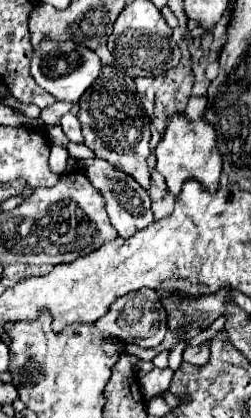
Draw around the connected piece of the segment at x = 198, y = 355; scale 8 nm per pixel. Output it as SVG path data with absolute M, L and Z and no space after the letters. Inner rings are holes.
M188 345L186 351L184 351L184 361L192 363L192 365L206 365L208 363L208 355L210 355L208 345L198 345L198 347Z

